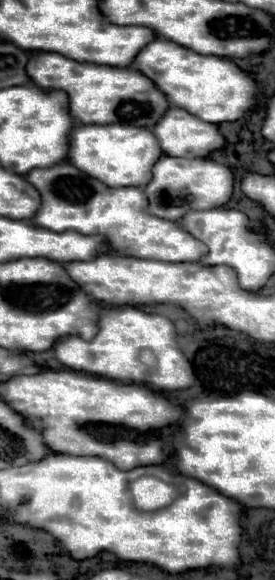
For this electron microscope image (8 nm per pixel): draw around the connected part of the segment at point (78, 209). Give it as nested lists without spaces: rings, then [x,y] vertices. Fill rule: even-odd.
[[[60,162],[52,168],[32,170],[28,178],[42,196],[42,206],[32,218],[32,222],[38,222],[38,226],[46,226],[46,230],[76,230],[80,234],[106,234],[110,238],[112,252],[116,254],[122,252],[134,258],[150,258],[162,262],[198,262],[204,254],[208,254],[208,248],[200,240],[196,240],[190,232],[186,232],[178,222],[170,222],[146,212],[148,202],[144,200],[142,188],[110,188],[100,180],[88,176],[86,172],[78,170],[70,162]]]

